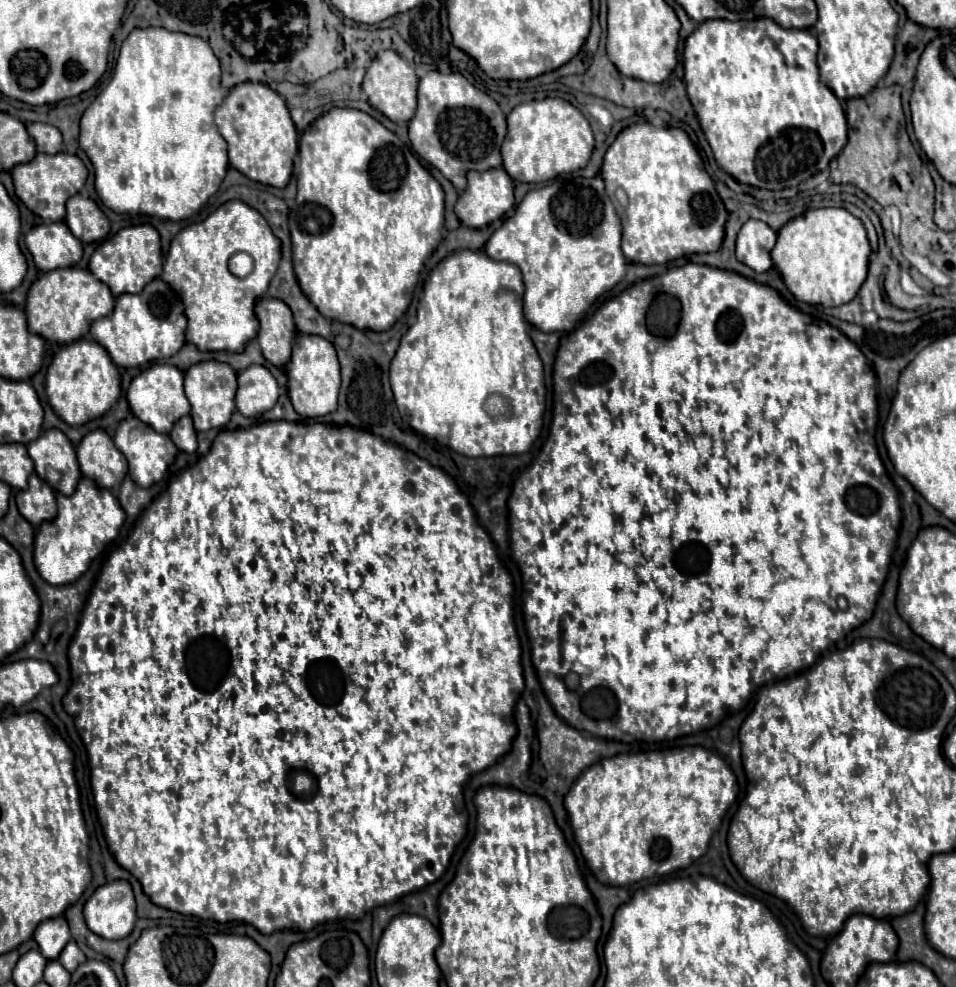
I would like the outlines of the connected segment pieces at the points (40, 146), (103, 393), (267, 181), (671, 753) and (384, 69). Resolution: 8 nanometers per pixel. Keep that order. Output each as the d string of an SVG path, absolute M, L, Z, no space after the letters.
M28 123L28 133L36 141L38 153L60 153L62 151L62 133L46 123Z
M90 339L64 345L52 359L46 373L46 395L52 409L72 427L80 427L90 419L110 411L120 395L120 371L108 357L106 349Z
M262 83L236 85L224 103L216 107L214 123L228 143L230 167L262 185L278 189L288 185L298 151L298 131L290 119L286 101L276 91Z
M682 747L600 759L576 779L564 799L564 807L570 817L574 841L578 843L588 869L600 883L624 887L642 879L664 877L700 859L736 795L736 777L720 755L706 751L704 747Z
M382 51L376 55L372 65L366 71L364 93L368 95L368 101L374 109L384 113L390 121L410 121L416 111L416 93L418 93L418 77L414 73L414 67L406 63L396 51Z

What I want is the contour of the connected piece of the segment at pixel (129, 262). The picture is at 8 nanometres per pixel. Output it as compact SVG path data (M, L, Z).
M152 225L120 229L114 237L100 243L88 263L88 269L96 279L110 287L114 297L124 293L140 293L140 289L148 285L148 281L162 275L162 249L158 231Z

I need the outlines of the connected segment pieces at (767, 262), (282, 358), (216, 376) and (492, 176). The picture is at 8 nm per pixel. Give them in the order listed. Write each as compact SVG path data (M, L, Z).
M750 219L738 233L736 259L756 273L764 273L772 267L770 251L776 243L776 233L762 221Z
M264 297L256 305L260 331L258 331L258 343L262 347L264 357L276 365L284 367L290 361L292 355L292 337L296 335L296 327L292 321L292 311L284 301Z
M216 361L192 365L184 375L184 387L186 387L186 397L192 405L190 417L194 419L194 425L198 431L224 427L230 421L230 417L236 409L234 397L236 397L236 389L238 389L236 373L232 371L230 365L216 363Z
M488 169L482 173L480 171L468 173L468 187L460 195L454 211L456 211L456 217L460 219L460 223L464 227L478 229L478 227L484 227L484 225L504 217L512 207L514 207L514 183L512 183L512 179L508 177L508 173L504 169Z

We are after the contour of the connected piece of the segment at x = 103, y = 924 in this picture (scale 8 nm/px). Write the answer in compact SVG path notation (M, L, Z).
M112 881L94 891L84 905L84 919L92 933L104 939L124 939L136 923L136 901L128 881Z

